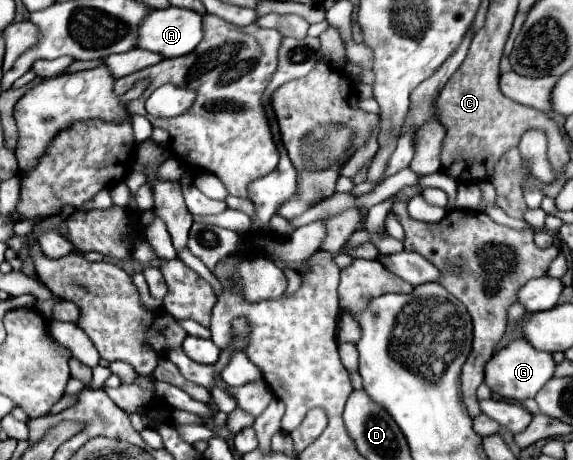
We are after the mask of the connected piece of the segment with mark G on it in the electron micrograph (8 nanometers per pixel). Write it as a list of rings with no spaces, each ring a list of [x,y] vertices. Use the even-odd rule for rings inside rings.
[[[518,338],[518,340],[512,340],[506,348],[496,352],[486,362],[484,384],[492,390],[494,398],[524,402],[528,398],[534,398],[536,392],[554,376],[554,366],[556,364],[550,352],[540,352],[534,346],[530,346],[524,338]]]

